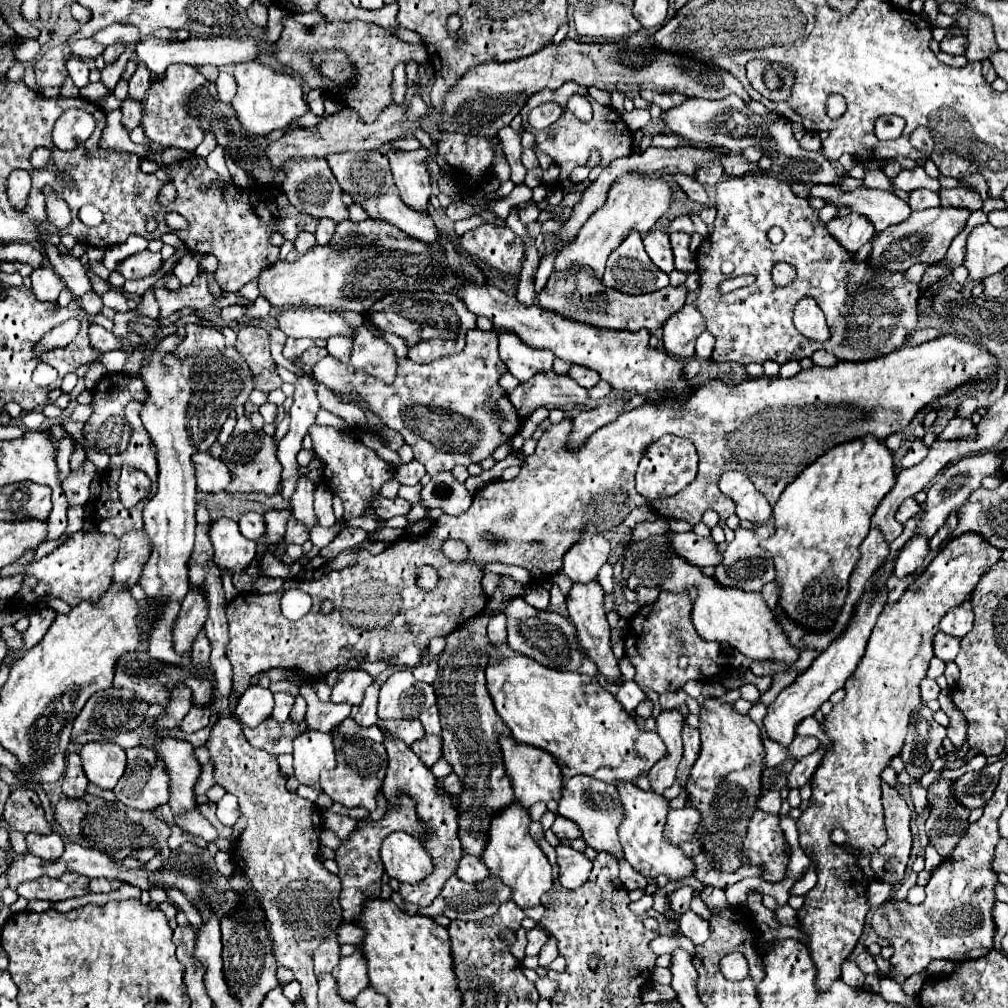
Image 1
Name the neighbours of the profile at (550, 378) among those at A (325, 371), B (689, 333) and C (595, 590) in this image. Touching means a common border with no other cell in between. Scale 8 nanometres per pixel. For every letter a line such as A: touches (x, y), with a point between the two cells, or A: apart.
A: touches (513, 406)
B: apart
C: apart

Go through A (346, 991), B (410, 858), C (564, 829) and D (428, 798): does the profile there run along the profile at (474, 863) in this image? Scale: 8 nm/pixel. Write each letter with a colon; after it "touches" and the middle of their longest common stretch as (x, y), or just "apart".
A: apart
B: apart
C: apart
D: touches (458, 863)

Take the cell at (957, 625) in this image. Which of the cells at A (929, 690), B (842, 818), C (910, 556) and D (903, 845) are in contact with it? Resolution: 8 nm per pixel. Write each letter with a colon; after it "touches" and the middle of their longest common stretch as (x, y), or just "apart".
A: apart
B: touches (950, 609)
C: apart
D: apart

